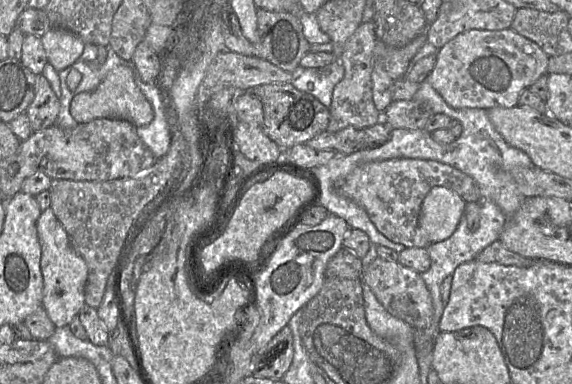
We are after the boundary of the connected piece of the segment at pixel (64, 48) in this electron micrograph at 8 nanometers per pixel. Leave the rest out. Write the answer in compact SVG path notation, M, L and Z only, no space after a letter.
M51 27L41 41L50 63L57 72L72 67L82 56L85 43L75 34Z

